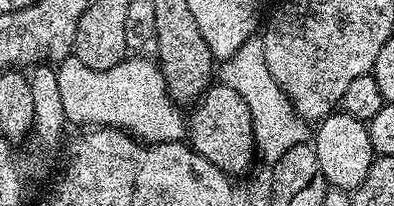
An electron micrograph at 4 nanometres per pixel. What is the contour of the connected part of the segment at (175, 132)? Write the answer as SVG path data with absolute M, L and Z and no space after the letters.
M71 54L57 65L57 82L66 119L87 127L121 128L143 143L182 140L186 120L167 93L162 70L153 59L127 57L108 70L94 70Z

